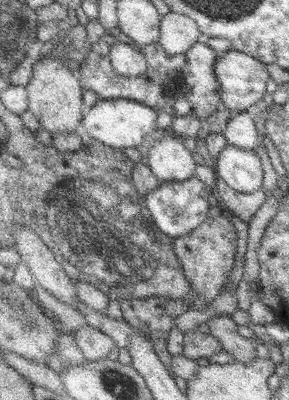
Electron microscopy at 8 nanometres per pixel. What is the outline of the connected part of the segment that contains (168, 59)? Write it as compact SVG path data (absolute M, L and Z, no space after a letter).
M90 19L85 24L85 29L89 46L85 62L82 61L81 64L82 81L85 82L85 89L95 92L98 99L137 100L156 108L158 112L168 113L173 119L195 116L204 120L215 114L222 104L220 84L216 77L218 55L212 47L205 44L204 39L179 55L171 55L157 42L155 47L149 49L149 53L145 49L145 55L149 59L148 71L140 77L125 77L115 71L110 53L115 43L130 43L132 39L118 27L106 31L98 19Z

